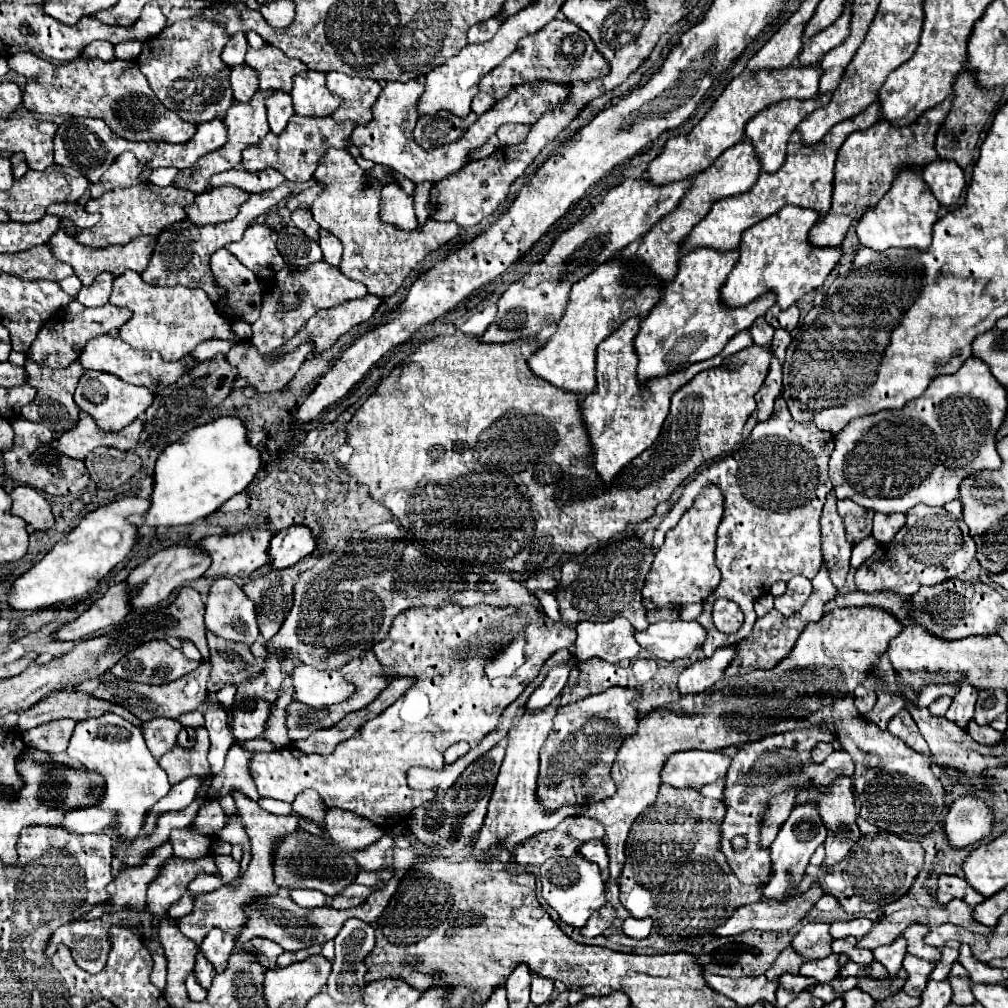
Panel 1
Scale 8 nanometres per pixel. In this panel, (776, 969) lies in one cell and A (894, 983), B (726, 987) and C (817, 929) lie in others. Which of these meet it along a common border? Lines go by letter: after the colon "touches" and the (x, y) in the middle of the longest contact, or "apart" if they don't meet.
A: apart
B: touches (768, 979)
C: touches (796, 952)

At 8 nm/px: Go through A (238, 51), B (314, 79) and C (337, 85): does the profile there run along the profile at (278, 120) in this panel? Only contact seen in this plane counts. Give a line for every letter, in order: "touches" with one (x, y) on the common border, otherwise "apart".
A: apart
B: touches (292, 102)
C: apart

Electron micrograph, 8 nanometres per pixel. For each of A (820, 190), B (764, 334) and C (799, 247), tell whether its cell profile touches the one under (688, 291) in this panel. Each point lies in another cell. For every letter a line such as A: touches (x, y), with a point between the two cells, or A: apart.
A: touches (710, 249)
B: touches (754, 320)
C: touches (751, 300)

